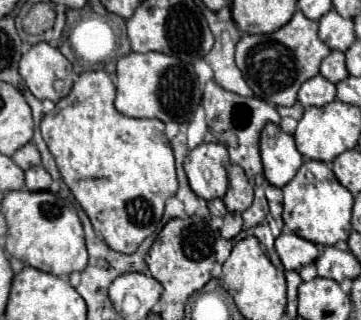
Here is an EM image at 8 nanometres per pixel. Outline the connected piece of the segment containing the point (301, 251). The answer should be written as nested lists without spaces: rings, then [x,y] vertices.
[[[283,232],[281,236],[277,236],[275,250],[277,250],[285,270],[301,270],[305,264],[315,262],[315,258],[319,254],[319,248],[313,242],[301,238],[293,232]]]

